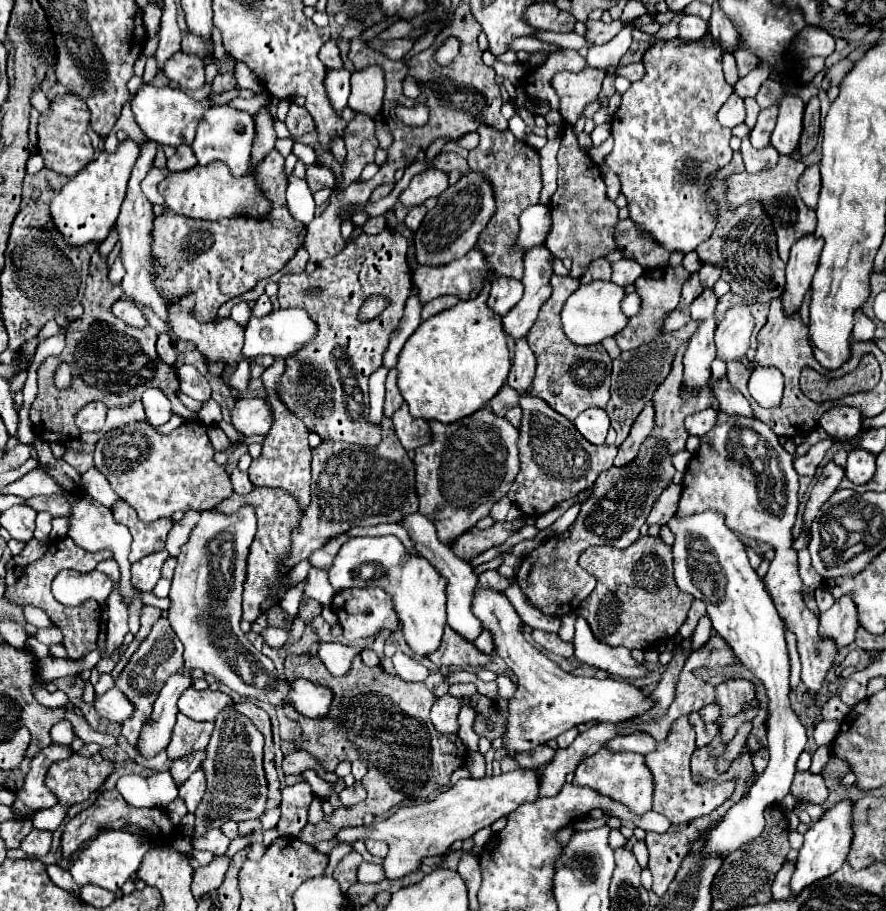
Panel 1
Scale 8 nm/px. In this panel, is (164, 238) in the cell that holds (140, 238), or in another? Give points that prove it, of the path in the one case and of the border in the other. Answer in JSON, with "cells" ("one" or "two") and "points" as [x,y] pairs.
{"cells":"two","points":[[156,217],[152,242],[152,254],[156,263],[155,281],[159,293],[162,294],[164,302],[168,306]]}

